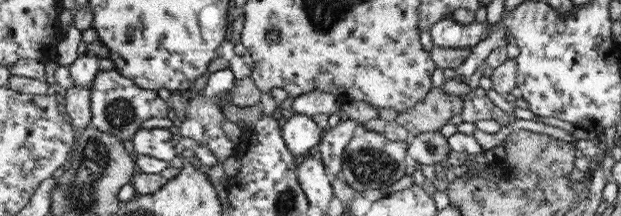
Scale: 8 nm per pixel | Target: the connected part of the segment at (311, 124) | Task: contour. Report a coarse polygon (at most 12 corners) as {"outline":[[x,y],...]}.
{"outline":[[294,114],[284,124],[289,149],[301,160],[320,147],[325,130]]}

